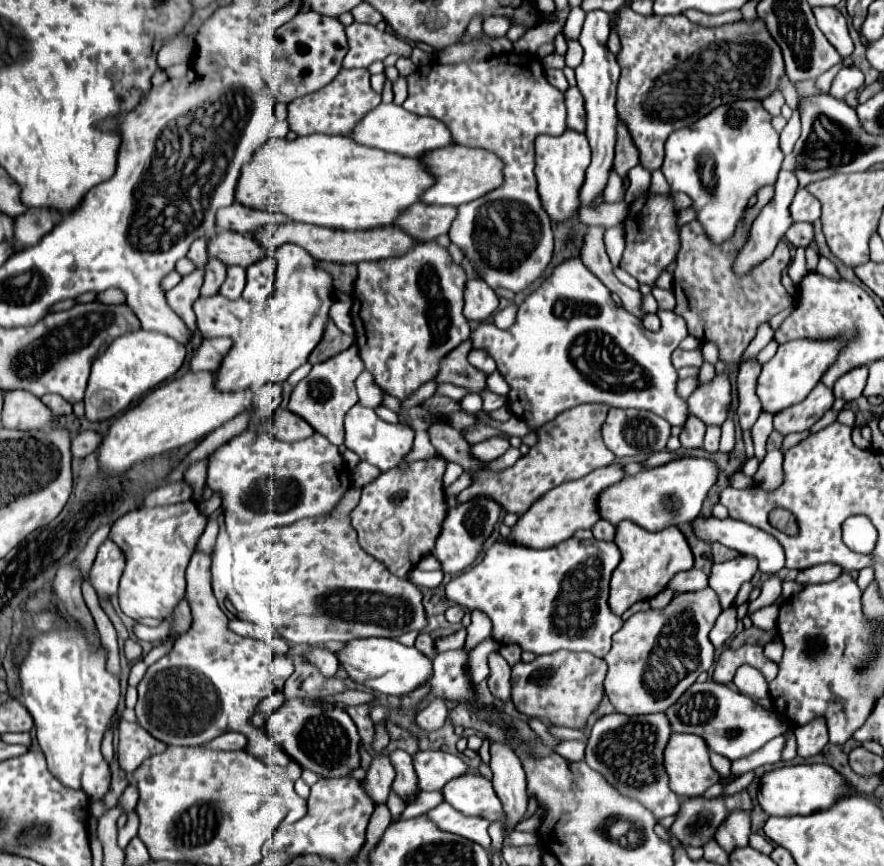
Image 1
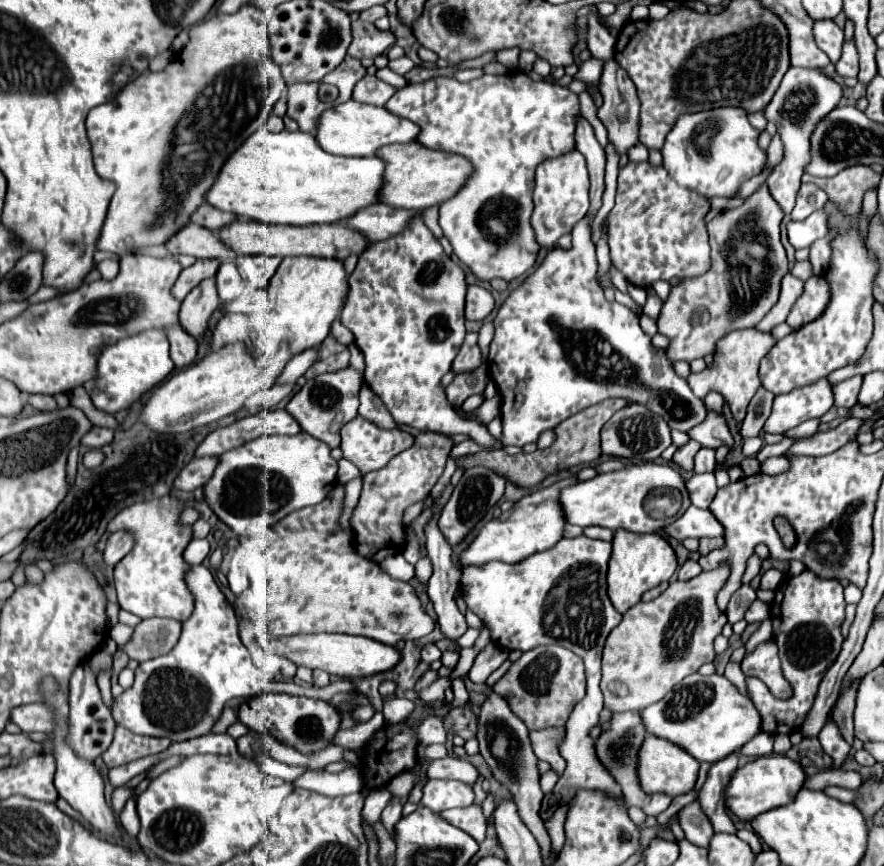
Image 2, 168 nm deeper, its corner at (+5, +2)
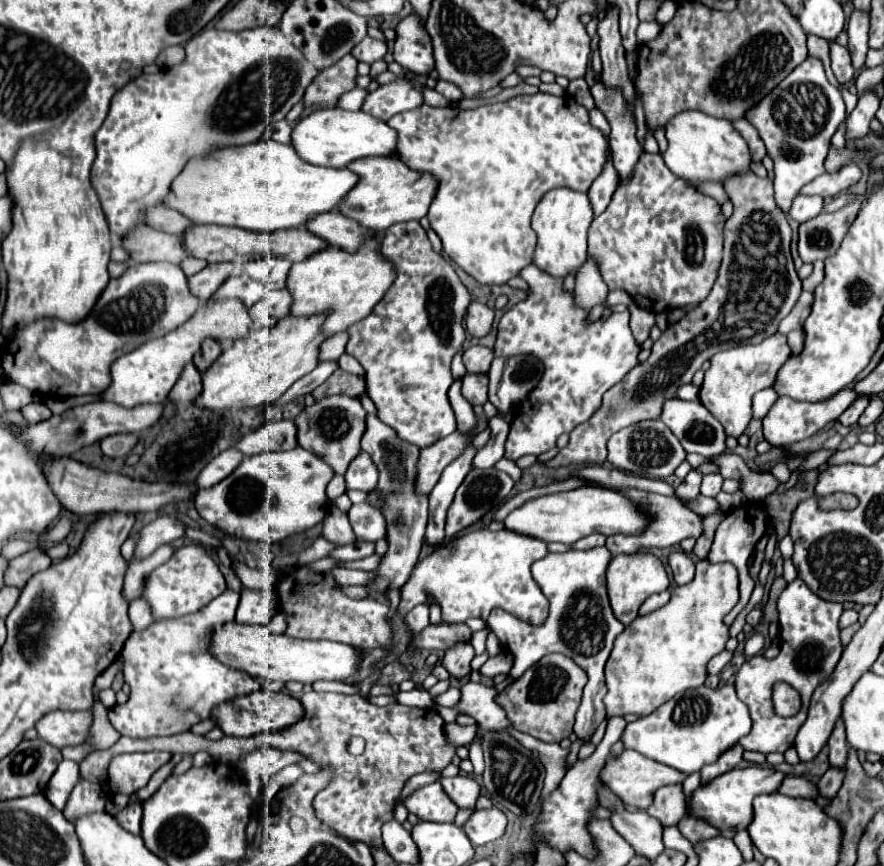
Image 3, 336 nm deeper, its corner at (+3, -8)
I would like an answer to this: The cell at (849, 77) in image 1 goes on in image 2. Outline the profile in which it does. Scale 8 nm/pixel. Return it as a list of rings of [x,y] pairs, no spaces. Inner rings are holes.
[[[854,39],[844,41],[842,57],[836,63],[836,71],[842,77],[856,77],[858,75],[858,51],[856,51],[856,45],[854,45]]]

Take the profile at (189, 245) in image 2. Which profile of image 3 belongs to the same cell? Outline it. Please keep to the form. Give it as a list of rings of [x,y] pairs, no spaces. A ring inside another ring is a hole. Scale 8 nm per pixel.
[[[138,227],[128,239],[122,241],[122,247],[136,263],[166,261],[180,265],[186,257],[190,257],[180,235],[156,231],[152,227]]]

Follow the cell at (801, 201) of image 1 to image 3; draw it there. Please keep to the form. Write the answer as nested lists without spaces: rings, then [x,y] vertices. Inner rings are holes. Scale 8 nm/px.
[[[798,195],[796,201],[792,203],[790,217],[798,223],[804,223],[808,219],[814,219],[816,215],[822,213],[822,197],[818,195]]]

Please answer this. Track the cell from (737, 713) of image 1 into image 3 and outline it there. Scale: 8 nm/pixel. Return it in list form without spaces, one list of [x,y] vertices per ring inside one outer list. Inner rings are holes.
[[[726,683],[716,689],[702,685],[674,695],[648,717],[628,723],[622,741],[626,749],[634,749],[658,763],[692,775],[704,765],[716,763],[716,759],[728,751],[728,747],[738,745],[738,741],[748,735],[750,729],[752,721],[748,707],[738,699],[734,683]]]

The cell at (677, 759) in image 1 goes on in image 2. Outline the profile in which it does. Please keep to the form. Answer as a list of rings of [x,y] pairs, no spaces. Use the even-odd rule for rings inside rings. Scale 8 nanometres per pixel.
[[[646,735],[642,747],[638,749],[638,765],[636,765],[638,783],[642,785],[642,789],[646,793],[662,791],[662,793],[668,793],[670,797],[688,793],[688,791],[692,791],[692,787],[696,783],[698,769],[700,769],[700,763],[694,761],[694,757],[690,757],[684,749],[678,749],[676,745],[670,745],[668,741]]]

